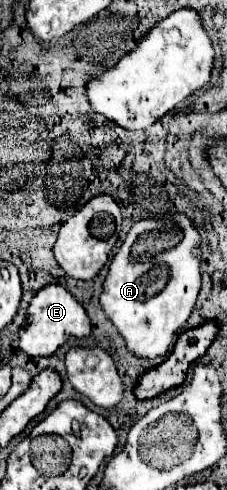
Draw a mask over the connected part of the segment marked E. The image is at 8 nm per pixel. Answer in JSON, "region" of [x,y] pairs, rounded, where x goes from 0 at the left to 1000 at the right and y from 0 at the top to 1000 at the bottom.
{"region":[[[203,584],[185,588],[132,616],[132,661],[88,673],[88,710],[123,727],[229,727],[264,706],[282,706],[308,690],[379,690],[405,678],[396,649],[370,624],[282,588],[282,584]]]}

